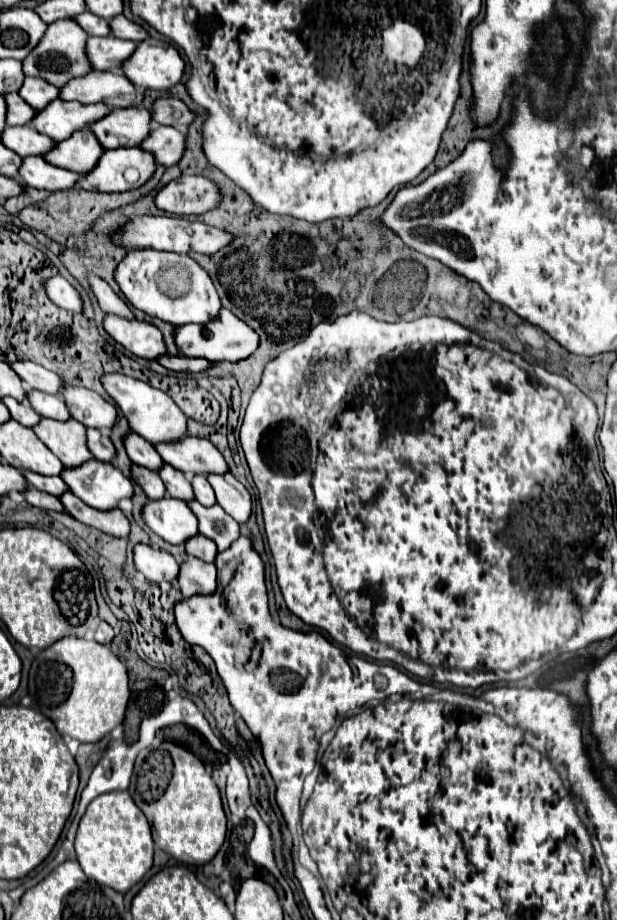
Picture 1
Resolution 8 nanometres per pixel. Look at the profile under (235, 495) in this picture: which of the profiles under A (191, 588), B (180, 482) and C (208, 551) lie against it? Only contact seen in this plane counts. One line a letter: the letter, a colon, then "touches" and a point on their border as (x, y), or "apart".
A: apart
B: apart
C: apart

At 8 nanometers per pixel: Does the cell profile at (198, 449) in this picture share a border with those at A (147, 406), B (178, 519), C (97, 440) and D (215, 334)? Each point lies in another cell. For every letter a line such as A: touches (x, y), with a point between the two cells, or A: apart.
A: touches (171, 441)
B: apart
C: apart
D: apart

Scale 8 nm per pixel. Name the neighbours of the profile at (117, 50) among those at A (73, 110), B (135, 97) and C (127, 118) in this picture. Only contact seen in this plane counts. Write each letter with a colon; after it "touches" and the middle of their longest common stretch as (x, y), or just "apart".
A: apart
B: touches (107, 70)
C: apart

